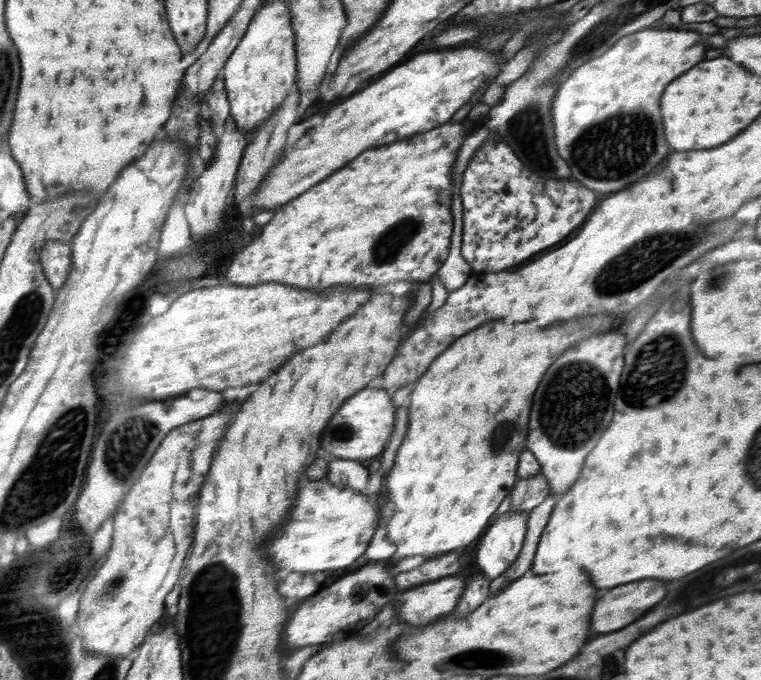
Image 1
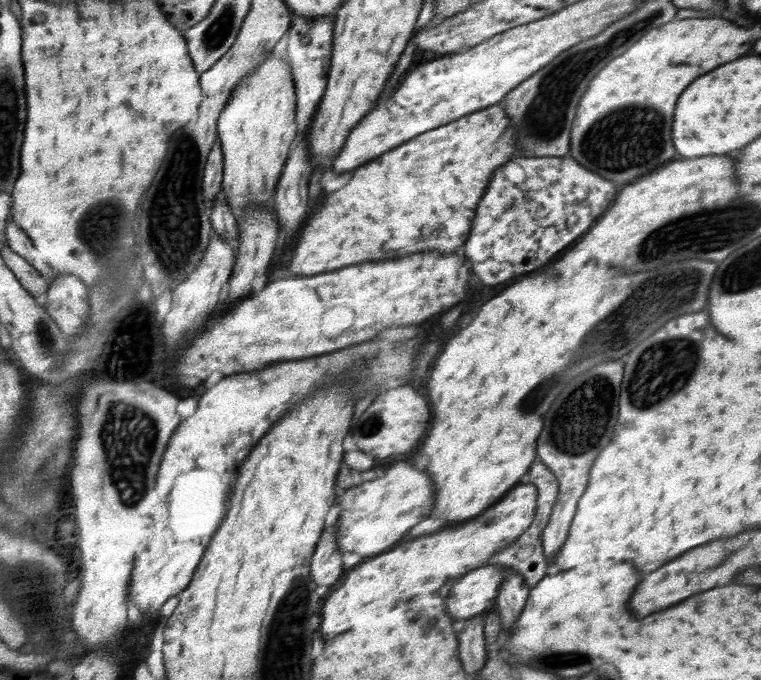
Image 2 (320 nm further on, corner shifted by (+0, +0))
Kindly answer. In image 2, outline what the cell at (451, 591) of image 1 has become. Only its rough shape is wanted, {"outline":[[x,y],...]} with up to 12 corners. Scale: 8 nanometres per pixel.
{"outline":[[502,565],[467,572],[446,598],[462,620],[490,610],[506,574]]}

